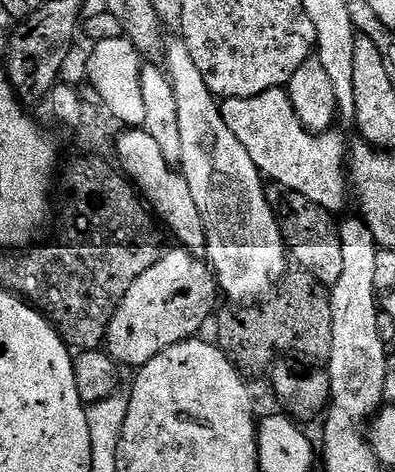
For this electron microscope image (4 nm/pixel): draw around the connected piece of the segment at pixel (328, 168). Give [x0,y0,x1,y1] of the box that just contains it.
[221,88,347,212]

